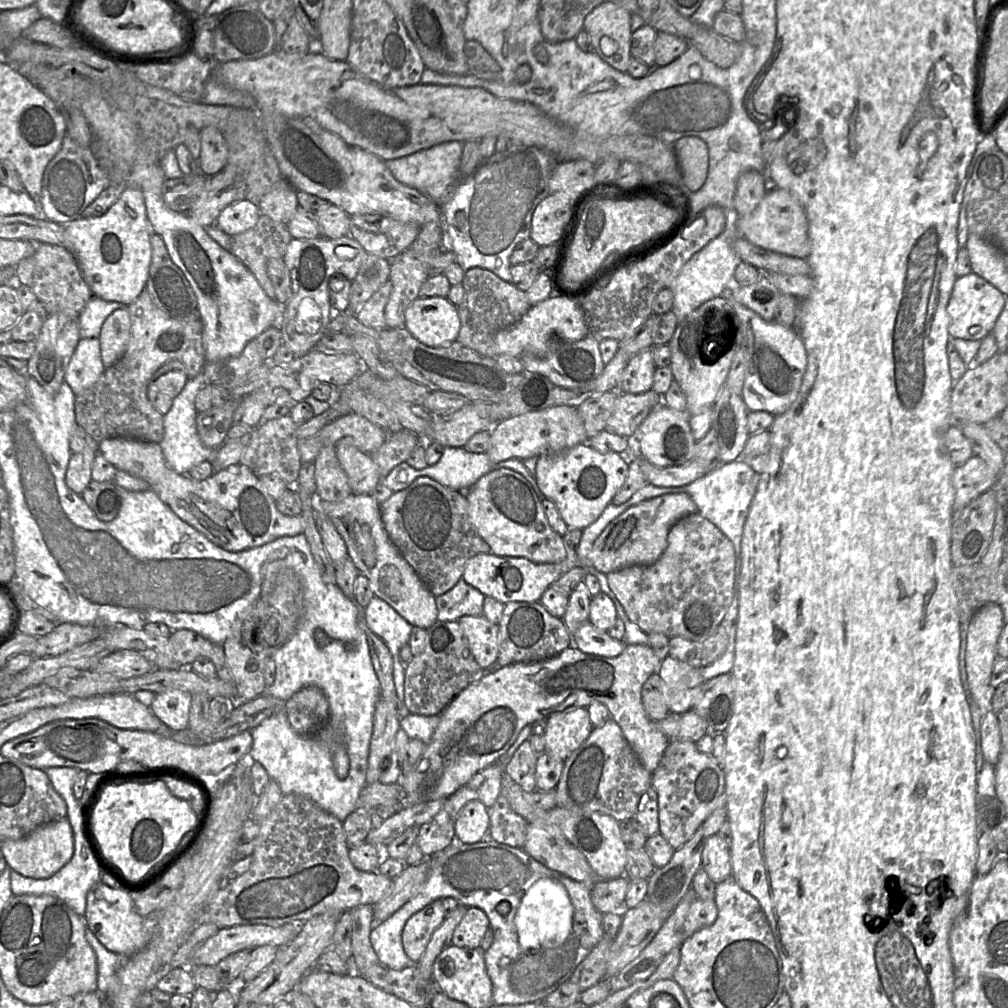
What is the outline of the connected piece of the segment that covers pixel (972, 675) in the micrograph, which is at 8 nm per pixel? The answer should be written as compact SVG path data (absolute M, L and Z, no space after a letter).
M995 603L983 605L972 617L967 627L967 645L966 645L966 673L968 682L968 696L970 702L975 703L983 712L991 710L992 687L990 677L993 665L998 657L997 643L1005 622L1001 607Z

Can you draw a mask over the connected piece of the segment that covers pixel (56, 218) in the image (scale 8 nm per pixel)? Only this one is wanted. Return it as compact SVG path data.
M65 135L58 153L48 163L42 178L39 205L43 216L54 223L65 225L83 217L83 212L110 185L92 150L81 146Z

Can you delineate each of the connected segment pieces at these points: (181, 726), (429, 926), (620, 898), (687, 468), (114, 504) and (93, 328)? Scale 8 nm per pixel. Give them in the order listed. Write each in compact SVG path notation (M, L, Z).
M169 690L156 694L150 708L170 729L181 731L189 728L192 694L183 690Z
M438 899L407 920L402 932L402 943L412 963L416 964L420 961L433 932L442 924L444 919L442 899Z
M626 876L612 880L597 880L590 889L594 907L602 914L620 913L622 915L629 883Z
M639 456L641 471L649 484L661 487L683 486L707 474L715 463L692 459L684 465L657 467Z
M91 480L81 495L99 520L109 522L117 517L121 508L121 494L118 488L114 481Z
M92 297L78 317L80 338L98 338L106 318L115 310L127 307L116 301Z

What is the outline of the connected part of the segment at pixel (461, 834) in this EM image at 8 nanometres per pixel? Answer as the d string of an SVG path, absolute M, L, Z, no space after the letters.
M480 800L465 804L455 823L456 838L462 843L476 843L486 839L490 827L489 808Z

